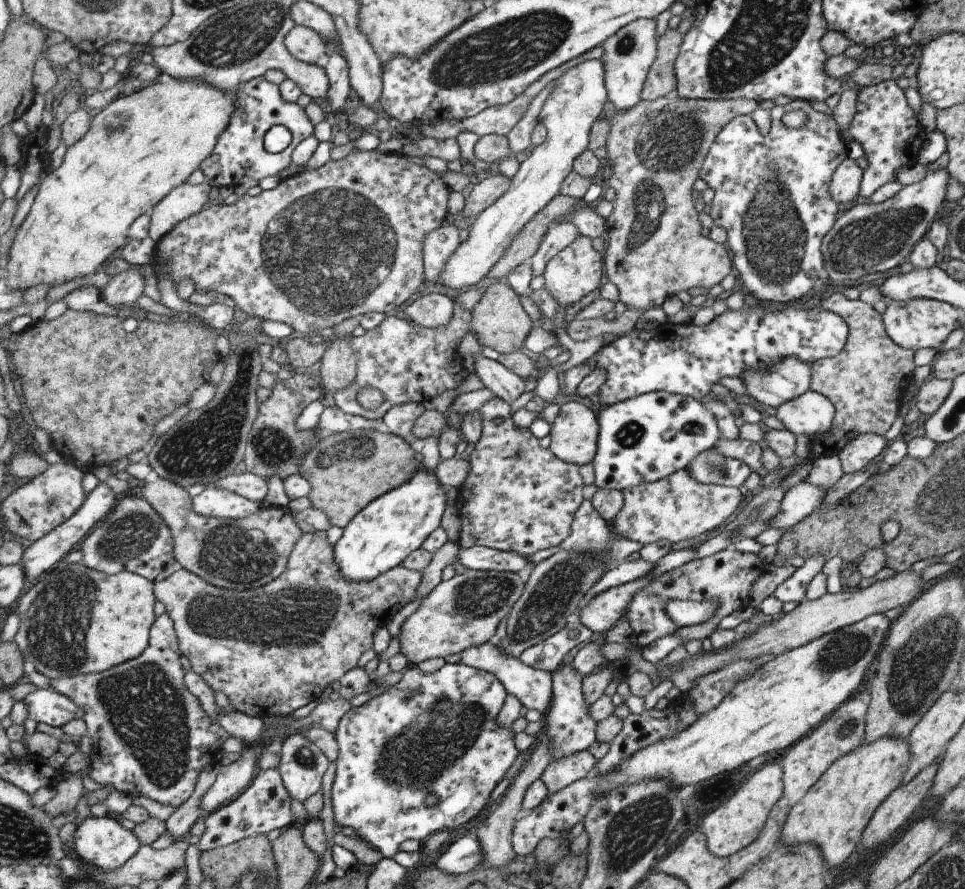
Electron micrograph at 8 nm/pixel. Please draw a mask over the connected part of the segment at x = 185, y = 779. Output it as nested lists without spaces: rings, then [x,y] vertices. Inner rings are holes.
[[[165,612],[158,616],[153,628],[150,630],[149,646],[141,656],[100,673],[81,673],[49,680],[52,690],[66,694],[68,697],[76,700],[86,710],[83,720],[87,726],[87,735],[92,738],[92,743],[94,744],[92,762],[89,765],[89,776],[92,780],[101,784],[101,786],[115,787],[117,790],[132,797],[144,796],[161,804],[169,804],[169,806],[173,806],[176,809],[183,806],[193,796],[195,790],[197,790],[200,774],[209,767],[213,767],[214,764],[217,764],[216,761],[221,754],[221,744],[230,736],[227,729],[223,728],[223,725],[219,724],[214,718],[211,718],[210,714],[205,712],[205,708],[201,706],[199,698],[191,695],[189,688],[185,686],[185,670],[183,670],[181,658],[183,658],[182,648],[178,639],[178,633],[174,627],[174,620],[169,612]]]

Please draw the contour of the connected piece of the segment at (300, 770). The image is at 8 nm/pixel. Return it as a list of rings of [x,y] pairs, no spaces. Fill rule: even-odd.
[[[305,732],[289,734],[280,749],[280,766],[286,789],[292,798],[305,802],[323,788],[331,759]]]

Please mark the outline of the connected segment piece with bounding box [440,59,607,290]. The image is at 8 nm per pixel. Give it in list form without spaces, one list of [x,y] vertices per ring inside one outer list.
[[[601,59],[583,62],[555,79],[555,86],[539,111],[539,120],[546,128],[545,140],[520,163],[519,172],[512,178],[511,188],[474,220],[468,237],[460,242],[447,260],[440,274],[441,285],[459,290],[465,286],[475,288],[488,283],[488,275],[507,249],[539,211],[559,193],[559,184],[573,170],[574,160],[587,149],[589,128],[600,118],[605,101]]]

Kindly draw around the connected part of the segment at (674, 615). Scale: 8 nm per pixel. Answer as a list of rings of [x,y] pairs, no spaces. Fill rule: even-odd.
[[[703,598],[701,600],[667,600],[663,604],[663,612],[671,618],[675,627],[700,625],[719,609],[718,598]]]

